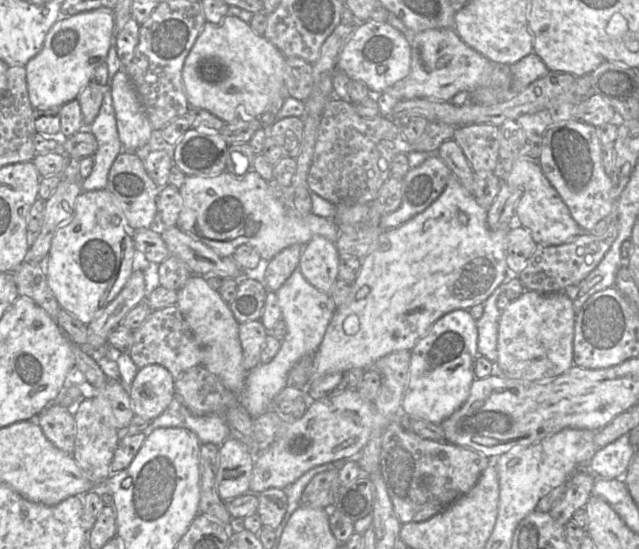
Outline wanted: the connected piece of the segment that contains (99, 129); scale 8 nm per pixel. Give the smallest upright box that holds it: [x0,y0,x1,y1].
[81,87,122,191]

